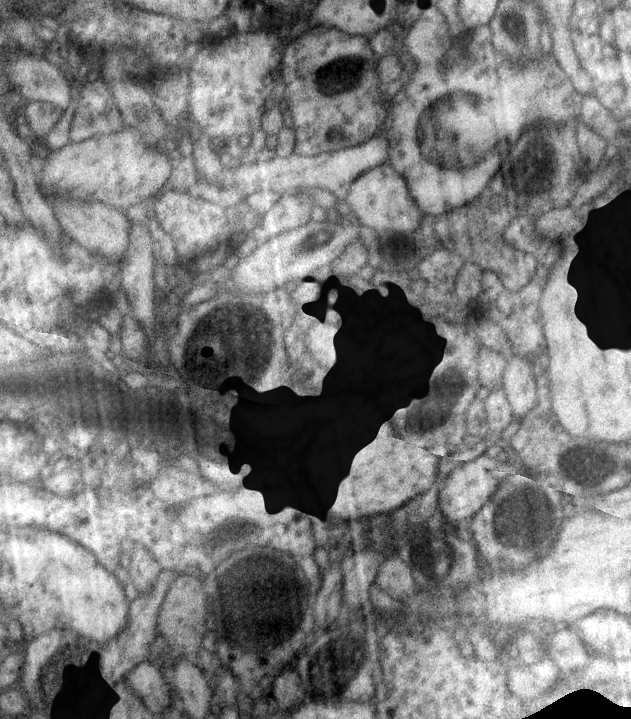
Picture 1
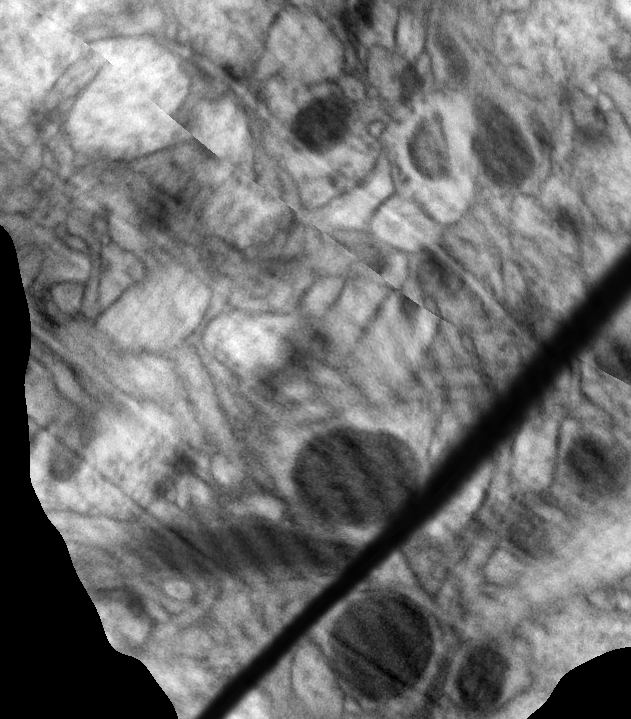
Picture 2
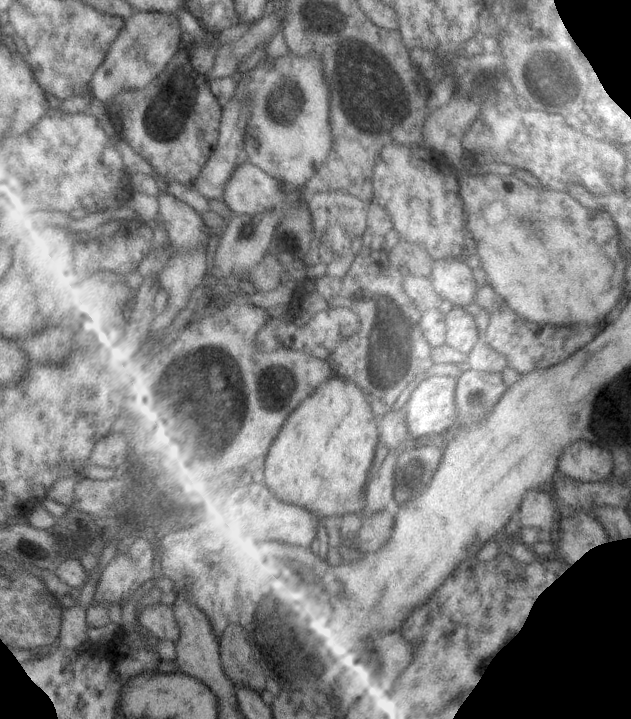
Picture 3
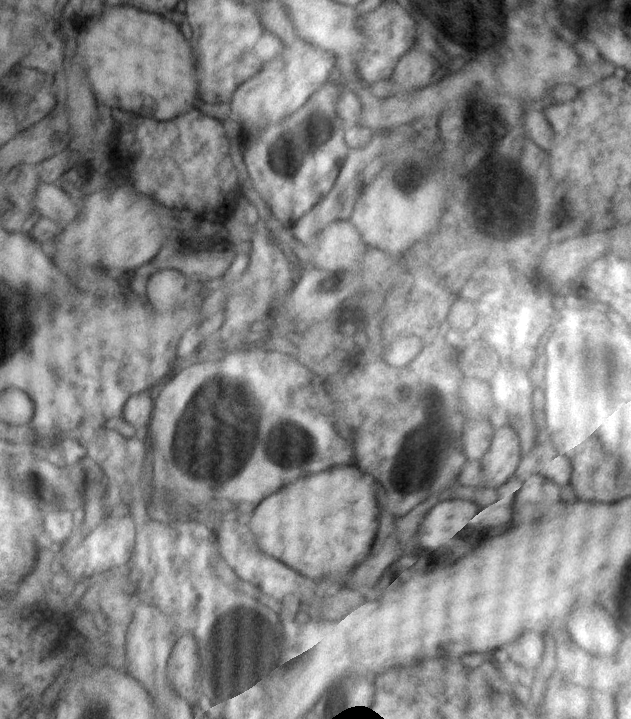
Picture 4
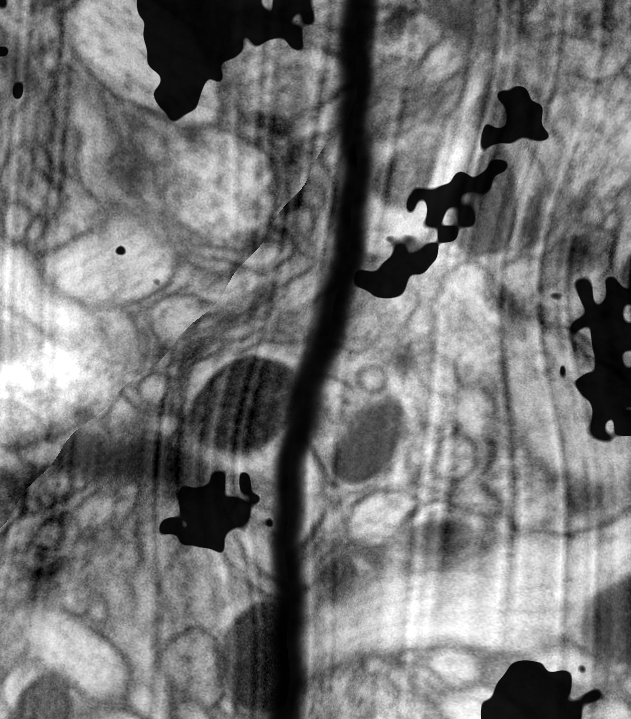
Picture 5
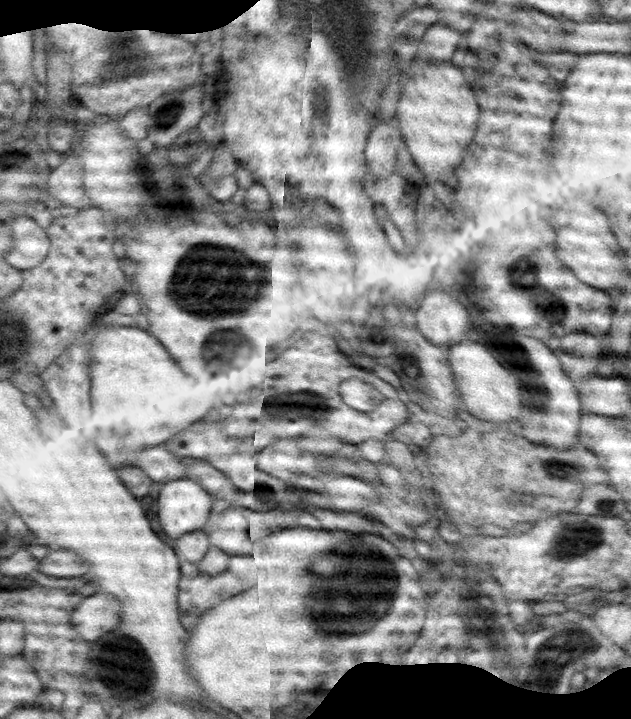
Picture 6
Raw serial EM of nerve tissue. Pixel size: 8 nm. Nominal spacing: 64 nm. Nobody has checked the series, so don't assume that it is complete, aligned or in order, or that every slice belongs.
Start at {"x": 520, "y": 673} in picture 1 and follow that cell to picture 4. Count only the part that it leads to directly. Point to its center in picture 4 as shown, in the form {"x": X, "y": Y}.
{"x": 569, "y": 701}

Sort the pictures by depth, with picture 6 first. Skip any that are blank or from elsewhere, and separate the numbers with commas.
6, 4, 3, 5, 2, 1

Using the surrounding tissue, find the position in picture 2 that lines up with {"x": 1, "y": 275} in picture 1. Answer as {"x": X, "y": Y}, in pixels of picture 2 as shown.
{"x": 92, "y": 464}

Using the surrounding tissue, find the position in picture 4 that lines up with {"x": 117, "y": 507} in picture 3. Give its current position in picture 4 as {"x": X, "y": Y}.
{"x": 124, "y": 471}

